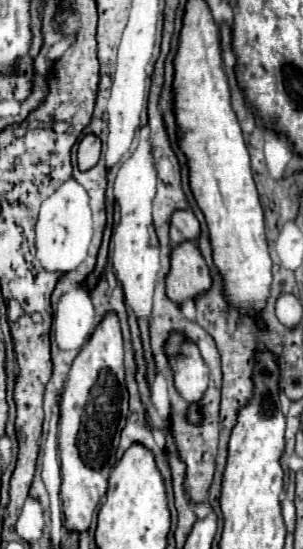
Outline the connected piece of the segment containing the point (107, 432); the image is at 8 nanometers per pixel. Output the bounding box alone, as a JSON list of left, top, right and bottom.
[59,315,129,531]

